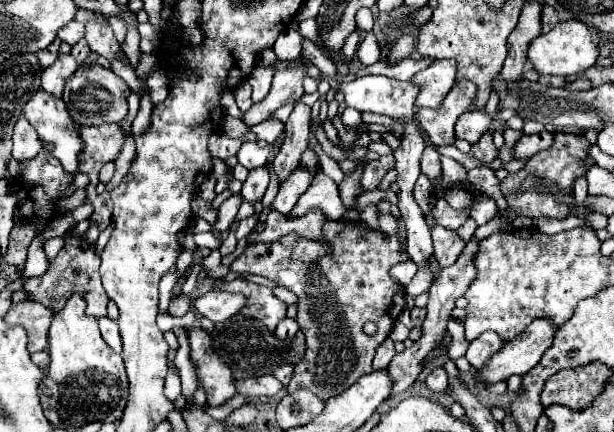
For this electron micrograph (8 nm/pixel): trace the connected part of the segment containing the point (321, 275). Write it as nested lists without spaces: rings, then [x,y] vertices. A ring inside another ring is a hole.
[[[327,221],[323,225],[323,241],[311,241],[289,233],[273,243],[251,243],[243,249],[243,253],[229,265],[233,273],[255,273],[263,275],[277,285],[293,291],[297,295],[297,325],[305,335],[307,351],[305,357],[295,365],[287,391],[295,391],[299,387],[311,389],[319,399],[331,399],[345,389],[349,389],[359,377],[373,371],[371,361],[375,349],[389,337],[395,321],[405,309],[405,287],[391,277],[391,267],[397,263],[409,261],[405,251],[405,225],[397,221],[397,233],[385,235],[377,229],[369,229],[361,221]],[[375,321],[377,325],[377,339],[371,339],[363,333],[363,323]]]

